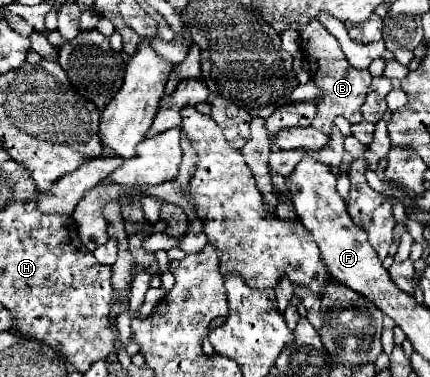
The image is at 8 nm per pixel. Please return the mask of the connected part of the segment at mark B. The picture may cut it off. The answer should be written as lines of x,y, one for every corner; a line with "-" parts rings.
310,20
308,26
304,26
300,30
300,38
302,38
302,48
304,48
308,72
310,72
310,82
322,92
322,96
314,98
316,118
312,120
312,126
324,134
330,134
332,122
336,116
344,116
350,124
362,122
364,118
362,118
360,108
364,104
364,96
366,96
370,82
372,82
370,72
352,68
340,48
338,40
318,20

